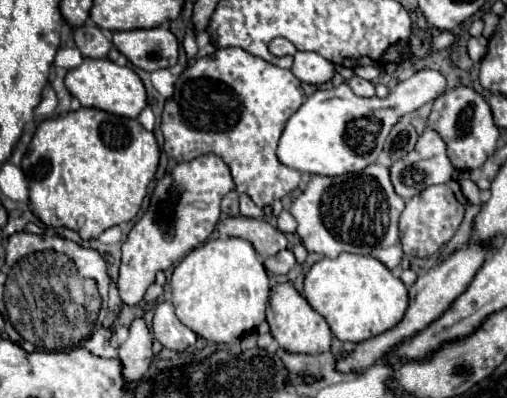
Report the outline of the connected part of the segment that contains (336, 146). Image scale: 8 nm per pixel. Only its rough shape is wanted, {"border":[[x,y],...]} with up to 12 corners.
{"border":[[416,71],[386,97],[348,83],[288,119],[278,159],[338,177],[376,163],[402,115],[446,89]]}

